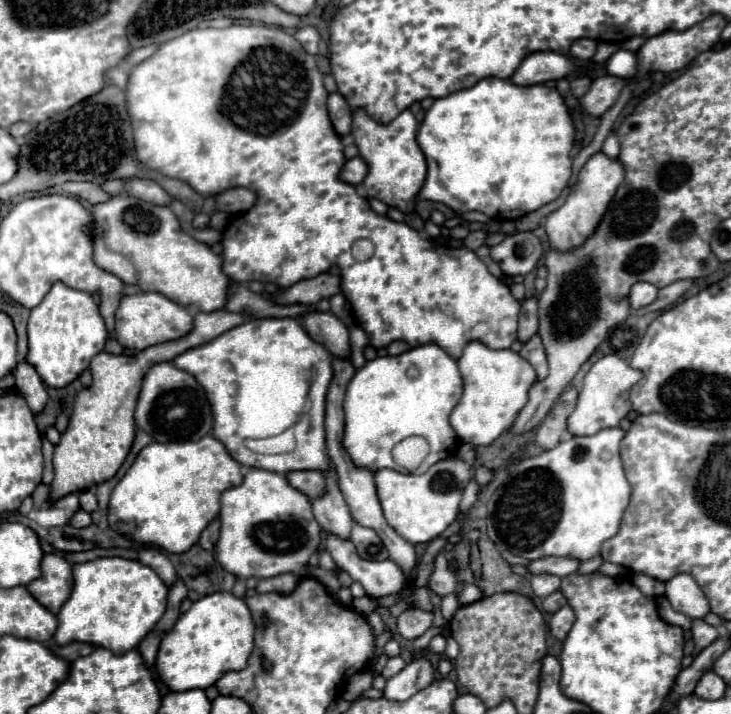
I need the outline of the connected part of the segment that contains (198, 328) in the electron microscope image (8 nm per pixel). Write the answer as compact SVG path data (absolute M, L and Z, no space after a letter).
M215 310L215 312L197 312L193 318L191 334L183 338L161 342L149 346L135 356L115 356L109 352L101 352L91 360L91 374L93 384L87 390L81 390L73 404L73 416L69 420L67 430L61 434L61 442L55 446L53 466L55 466L55 480L51 484L51 498L57 500L71 492L81 492L91 488L93 484L105 482L115 476L119 466L123 464L133 438L135 438L135 404L139 396L139 386L143 376L155 362L169 362L175 356L183 354L189 348L201 346L223 332L247 322L247 314L235 314L229 310Z

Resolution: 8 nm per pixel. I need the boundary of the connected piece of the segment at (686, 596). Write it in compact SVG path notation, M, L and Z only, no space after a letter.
M677 574L667 582L665 592L673 610L689 616L689 618L703 618L709 612L709 600L699 588L699 584L689 574Z

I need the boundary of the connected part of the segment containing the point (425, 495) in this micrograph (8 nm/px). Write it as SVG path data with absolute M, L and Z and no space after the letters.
M445 458L433 464L425 474L401 474L395 470L377 470L375 486L387 524L411 544L425 544L445 532L459 514L459 502L465 484L473 476L473 466L461 458Z

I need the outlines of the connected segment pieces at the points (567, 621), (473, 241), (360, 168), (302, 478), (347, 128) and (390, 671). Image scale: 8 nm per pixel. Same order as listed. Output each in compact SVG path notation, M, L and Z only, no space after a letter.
M567 604L567 606L563 606L561 610L557 610L557 612L551 616L549 630L551 630L551 634L553 634L555 638L565 640L565 636L567 636L567 632L571 630L573 622L575 622L575 612L573 612L571 606Z
M475 230L463 240L463 246L469 250L477 250L481 244L485 244L485 230Z
M359 156L347 160L345 166L343 166L341 172L339 172L339 178L341 178L343 182L347 182L347 184L353 184L353 186L361 184L365 176L367 176L367 164L365 164L363 158L359 158Z
M319 470L289 472L289 474L285 474L285 478L287 478L287 482L289 482L295 490L303 492L309 500L313 500L313 498L317 498L319 494L323 494L325 476L323 476L323 472L319 472Z
M329 94L329 118L337 136L351 132L351 108L341 94Z
M395 656L395 658L389 658L389 660L387 660L387 666L383 668L381 674L383 674L385 678L391 678L391 676L395 676L397 672L401 672L403 668L405 668L405 660L403 660L401 656Z

